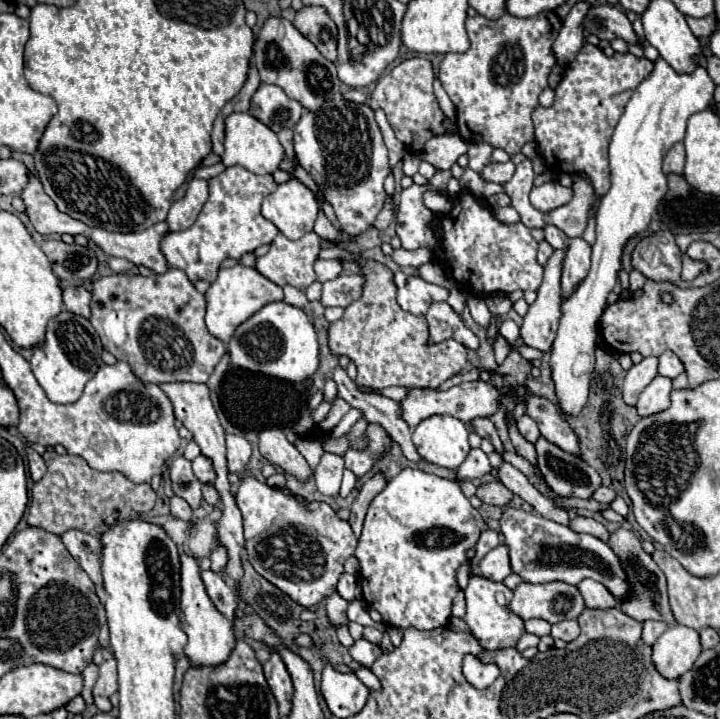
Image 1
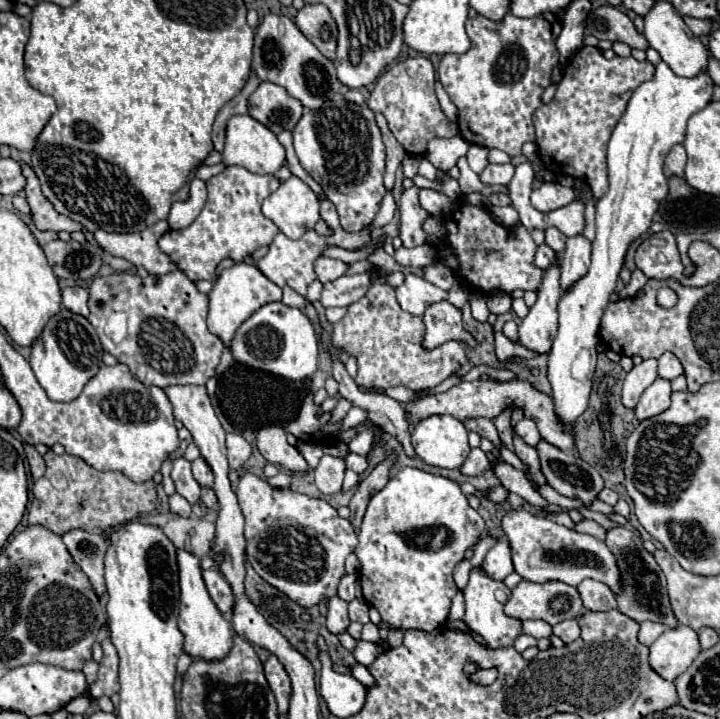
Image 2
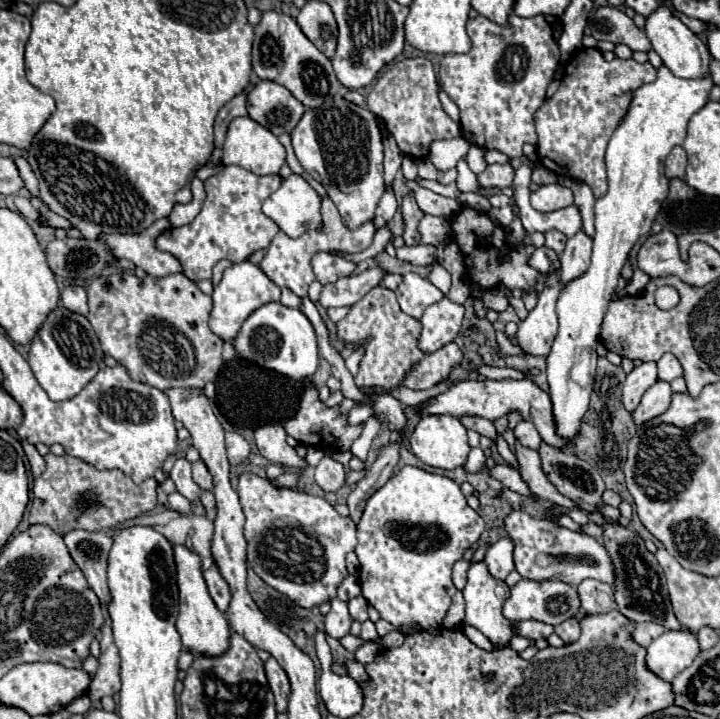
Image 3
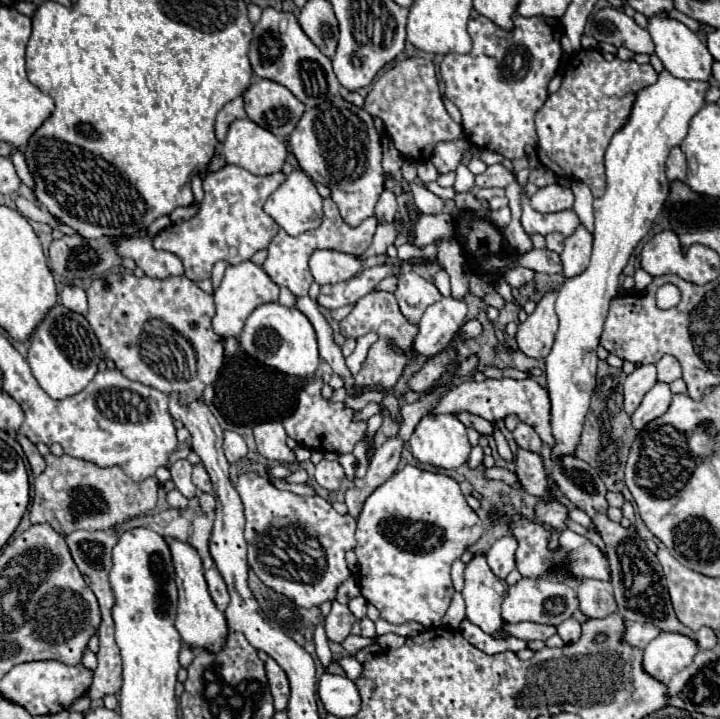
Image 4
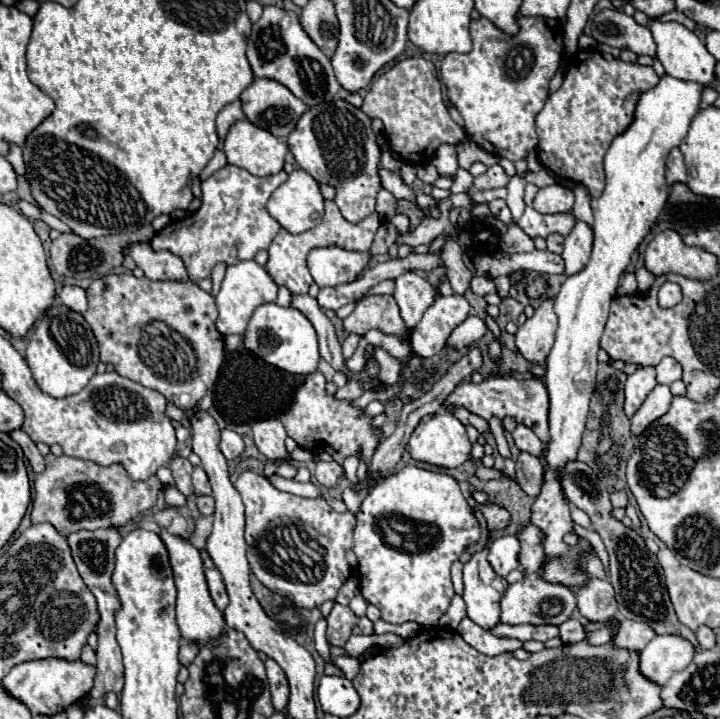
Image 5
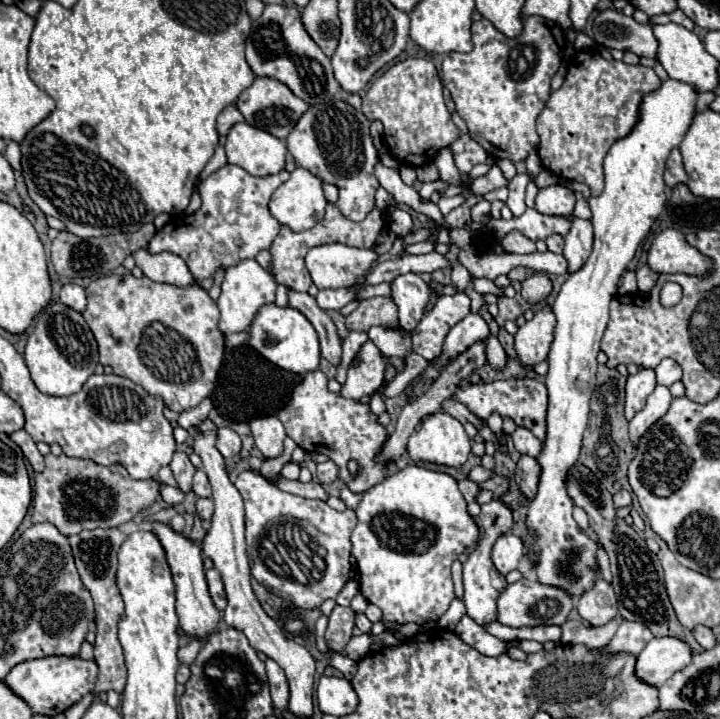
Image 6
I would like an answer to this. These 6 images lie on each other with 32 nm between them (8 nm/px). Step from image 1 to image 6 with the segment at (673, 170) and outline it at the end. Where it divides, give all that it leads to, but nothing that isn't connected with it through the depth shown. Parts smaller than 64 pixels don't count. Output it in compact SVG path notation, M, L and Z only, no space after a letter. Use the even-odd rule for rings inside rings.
M674 148L668 156L666 170L664 170L664 180L666 180L666 186L670 186L670 188L674 188L676 184L686 184L688 182L688 174L684 172L682 156L680 156L678 148Z

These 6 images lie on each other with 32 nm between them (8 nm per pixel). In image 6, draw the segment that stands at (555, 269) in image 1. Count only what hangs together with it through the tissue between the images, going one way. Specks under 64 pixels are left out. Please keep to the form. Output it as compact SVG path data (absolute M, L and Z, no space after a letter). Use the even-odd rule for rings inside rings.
M546 306L542 312L534 314L530 322L518 328L514 336L514 350L516 358L520 360L522 366L534 368L542 360L546 360L550 344L552 344L552 332L554 332L554 314Z

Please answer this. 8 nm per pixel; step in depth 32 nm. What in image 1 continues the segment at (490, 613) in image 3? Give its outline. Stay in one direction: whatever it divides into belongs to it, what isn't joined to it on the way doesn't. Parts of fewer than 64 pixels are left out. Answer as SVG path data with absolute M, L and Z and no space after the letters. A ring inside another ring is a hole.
M472 574L468 586L464 588L464 594L466 594L466 616L464 616L464 620L470 626L470 632L480 642L480 646L486 650L516 646L518 638L524 634L524 622L518 616L506 612L506 604L512 598L512 592L502 582L486 580L484 576Z

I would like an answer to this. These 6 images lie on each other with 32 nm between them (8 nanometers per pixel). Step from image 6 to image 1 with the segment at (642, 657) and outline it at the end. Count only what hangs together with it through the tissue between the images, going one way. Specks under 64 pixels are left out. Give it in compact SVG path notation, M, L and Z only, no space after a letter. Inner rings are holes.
M680 624L670 626L652 646L654 668L668 680L676 680L692 668L700 652L702 648L696 630Z

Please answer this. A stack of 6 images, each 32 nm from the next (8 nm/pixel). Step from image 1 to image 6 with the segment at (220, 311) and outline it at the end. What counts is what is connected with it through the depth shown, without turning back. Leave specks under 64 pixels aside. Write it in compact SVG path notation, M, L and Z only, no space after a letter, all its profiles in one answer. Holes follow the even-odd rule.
M242 260L238 266L232 266L226 270L224 280L222 280L222 294L218 298L218 308L220 308L220 330L224 334L232 332L242 332L250 328L250 322L258 314L258 310L266 304L274 302L274 292L276 292L276 280L270 272L266 272L256 260Z

